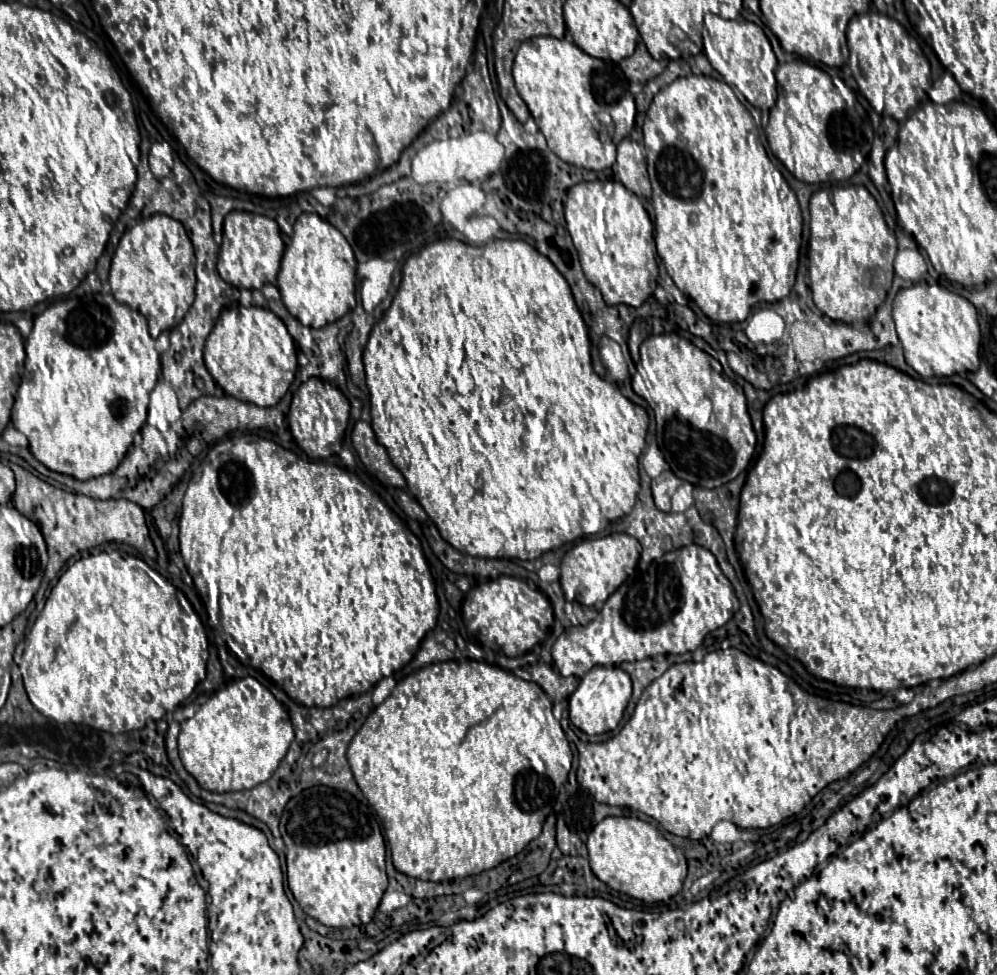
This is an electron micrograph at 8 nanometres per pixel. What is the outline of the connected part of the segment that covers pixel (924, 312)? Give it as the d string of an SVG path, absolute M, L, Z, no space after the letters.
M928 283L900 289L894 297L894 323L904 347L906 363L922 377L948 377L978 369L980 327L976 307L964 297Z

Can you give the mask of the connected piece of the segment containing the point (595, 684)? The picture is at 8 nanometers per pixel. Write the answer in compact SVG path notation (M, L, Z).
M592 667L582 679L576 691L570 695L570 721L584 733L596 735L604 731L612 731L618 727L628 699L632 695L632 681L630 675L620 667Z

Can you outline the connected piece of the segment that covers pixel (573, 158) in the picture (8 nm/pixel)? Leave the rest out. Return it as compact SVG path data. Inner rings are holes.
M534 37L520 45L512 73L516 89L546 137L548 147L562 161L592 171L602 171L615 163L614 143L630 135L636 117L634 97L616 63L590 57L566 39ZM612 128L616 131L611 139L608 134Z

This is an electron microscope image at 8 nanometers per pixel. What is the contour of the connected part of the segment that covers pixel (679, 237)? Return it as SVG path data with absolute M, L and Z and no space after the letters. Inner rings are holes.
M706 75L680 77L658 91L658 95L654 97L654 101L646 113L646 121L644 121L642 131L644 131L644 149L646 149L646 159L648 159L648 177L650 177L652 191L654 191L656 252L657 255L660 255L660 259L662 259L667 273L670 273L672 281L676 283L676 287L684 295L692 297L694 303L702 309L702 313L708 319L718 321L718 323L742 323L756 303L760 303L760 301L776 303L776 301L784 299L792 291L794 279L796 279L802 241L802 213L798 199L796 199L796 193L788 187L782 173L768 159L768 153L766 153L766 149L758 137L758 127L754 125L752 115L738 101L734 91L724 81L718 81L714 77L706 77Z

